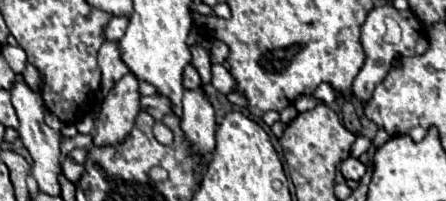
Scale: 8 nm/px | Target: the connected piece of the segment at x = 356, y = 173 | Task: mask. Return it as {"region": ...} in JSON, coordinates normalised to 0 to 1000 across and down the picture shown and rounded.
{"region":[[[780,786],[762,816],[762,856],[776,896],[807,896],[821,866],[821,826],[803,786]]]}

